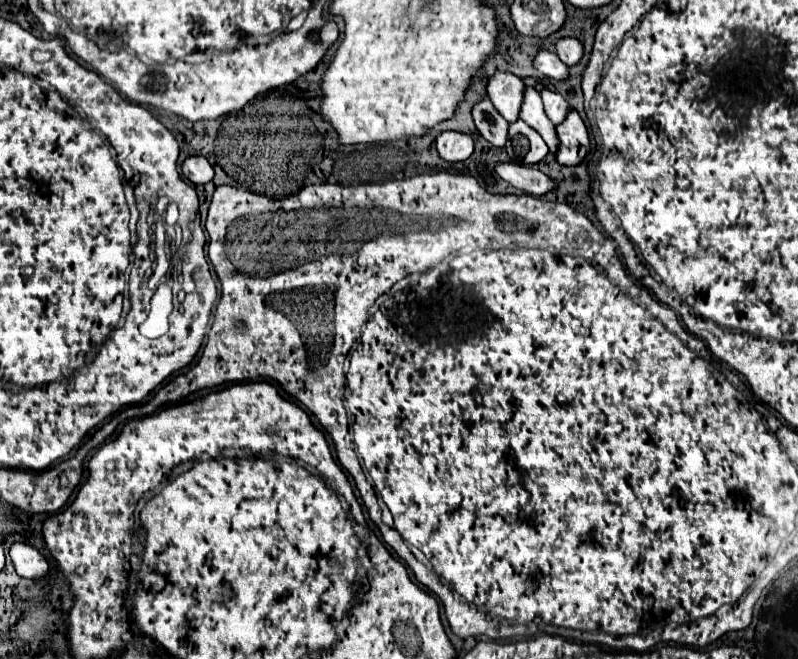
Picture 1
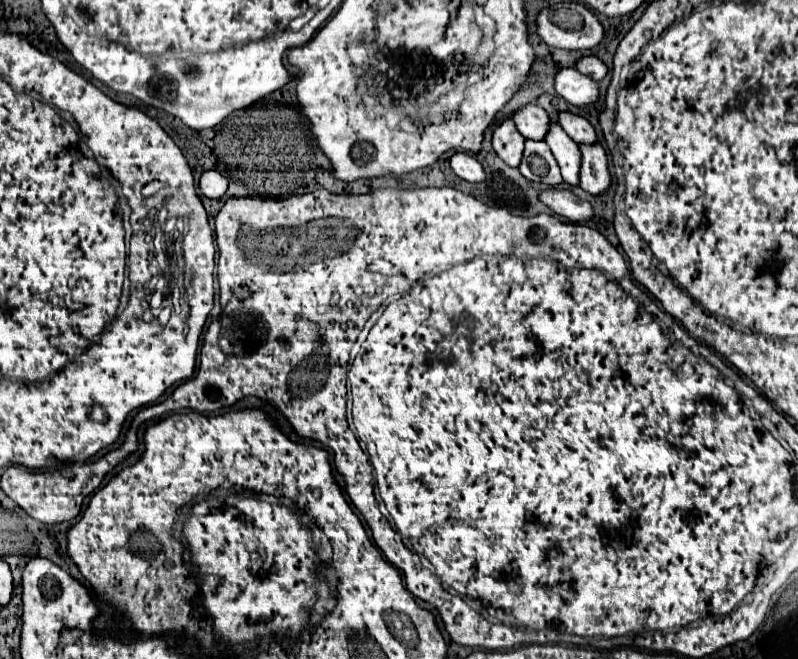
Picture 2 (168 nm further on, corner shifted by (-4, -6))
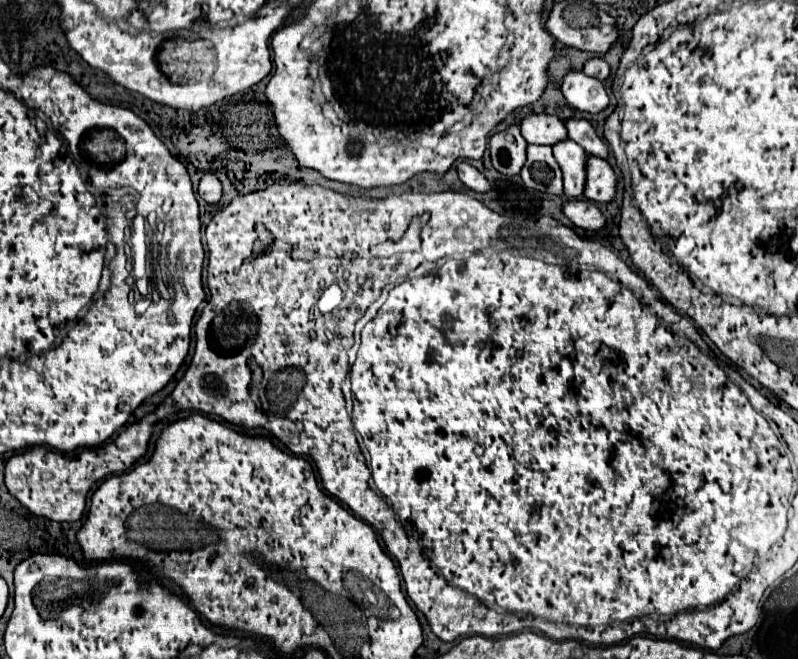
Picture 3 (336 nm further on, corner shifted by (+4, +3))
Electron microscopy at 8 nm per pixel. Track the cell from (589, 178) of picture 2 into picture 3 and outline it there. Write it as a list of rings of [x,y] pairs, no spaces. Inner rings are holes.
[[[587,155],[585,173],[587,173],[587,179],[585,179],[583,197],[589,201],[609,203],[615,195],[615,185],[617,185],[617,177],[615,177],[611,165],[605,159]]]

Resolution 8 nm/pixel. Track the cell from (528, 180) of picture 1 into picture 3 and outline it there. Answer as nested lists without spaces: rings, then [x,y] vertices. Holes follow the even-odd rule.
[[[577,199],[577,201],[565,201],[563,203],[563,215],[571,219],[575,227],[597,231],[605,225],[605,217],[601,211],[589,201],[589,199]]]

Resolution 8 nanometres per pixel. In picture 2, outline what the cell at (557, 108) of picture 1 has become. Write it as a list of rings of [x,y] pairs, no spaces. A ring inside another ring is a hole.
[[[561,112],[559,124],[577,144],[597,144],[599,142],[595,128],[583,116],[577,116],[571,112]]]

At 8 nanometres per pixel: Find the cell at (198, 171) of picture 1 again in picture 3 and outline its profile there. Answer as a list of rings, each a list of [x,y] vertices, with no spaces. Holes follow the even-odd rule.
[[[203,173],[199,181],[199,195],[207,203],[217,203],[221,199],[221,181],[217,179],[215,173]]]

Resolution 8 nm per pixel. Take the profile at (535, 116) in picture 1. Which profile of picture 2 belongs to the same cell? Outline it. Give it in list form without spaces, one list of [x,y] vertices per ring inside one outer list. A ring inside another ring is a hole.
[[[551,124],[549,138],[545,138],[549,144],[555,160],[559,162],[563,180],[571,186],[579,186],[579,168],[581,168],[581,150],[577,142],[573,142],[565,130],[561,130],[559,124]]]

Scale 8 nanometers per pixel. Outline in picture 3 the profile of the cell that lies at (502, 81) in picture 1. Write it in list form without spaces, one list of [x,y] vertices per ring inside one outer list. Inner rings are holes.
[[[529,113],[521,119],[521,133],[527,143],[555,145],[567,137],[567,129],[561,119],[547,113]]]

